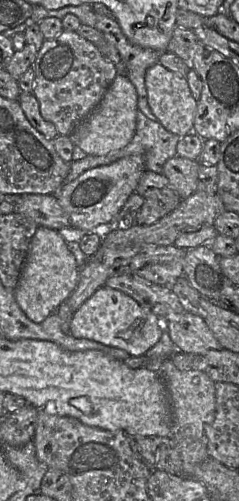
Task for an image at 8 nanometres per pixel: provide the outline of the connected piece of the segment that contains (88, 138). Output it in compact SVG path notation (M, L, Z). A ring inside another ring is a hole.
M118 73L102 100L71 135L75 145L87 155L103 156L127 146L134 137L137 125L138 94L126 75Z

